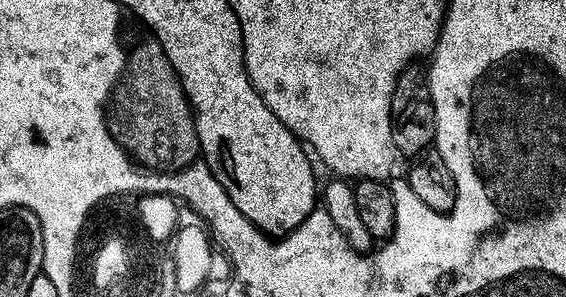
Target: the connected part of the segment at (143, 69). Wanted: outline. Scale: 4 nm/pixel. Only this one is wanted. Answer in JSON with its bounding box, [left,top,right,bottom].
[121,46,200,166]

